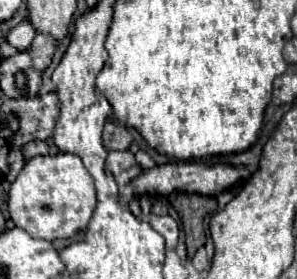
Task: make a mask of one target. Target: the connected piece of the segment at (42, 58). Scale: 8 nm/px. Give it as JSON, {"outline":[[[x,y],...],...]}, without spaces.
{"outline":[[[36,33],[36,39],[32,41],[32,47],[30,47],[32,67],[42,73],[50,65],[52,55],[54,55],[54,49],[56,49],[56,41],[50,35]]]}

